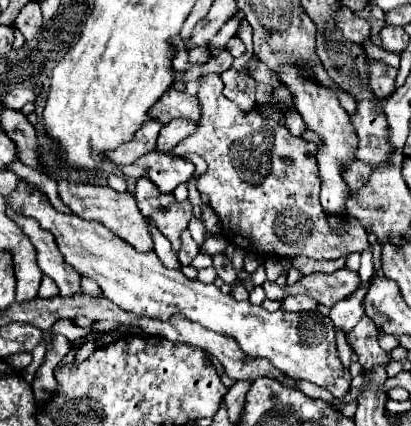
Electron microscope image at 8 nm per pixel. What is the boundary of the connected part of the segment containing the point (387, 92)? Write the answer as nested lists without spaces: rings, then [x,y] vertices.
[[[367,60],[369,64],[369,88],[371,92],[375,92],[375,96],[379,98],[387,98],[391,96],[391,92],[395,90],[395,68],[385,64],[385,62],[377,62],[377,60]]]

